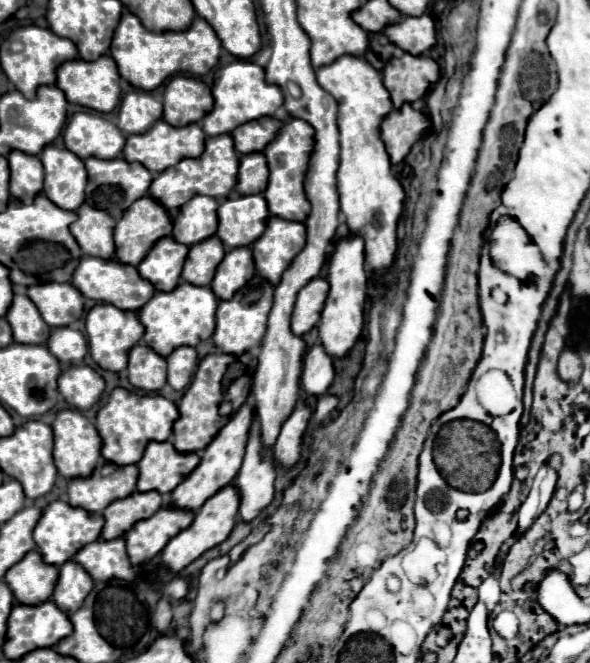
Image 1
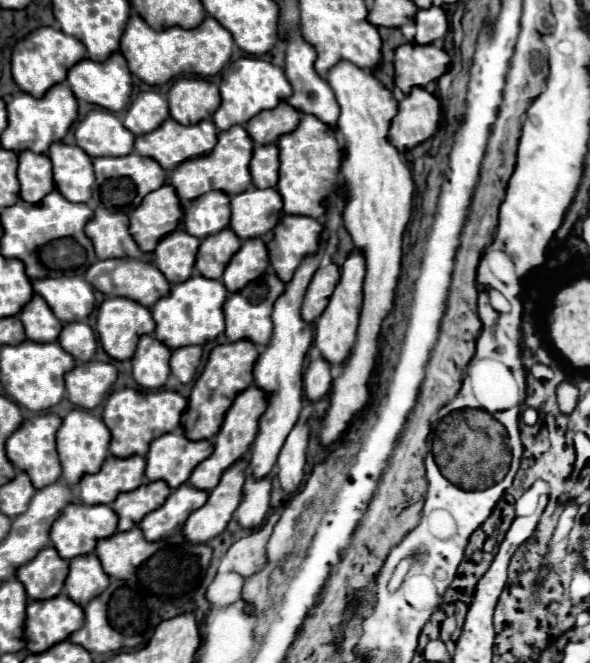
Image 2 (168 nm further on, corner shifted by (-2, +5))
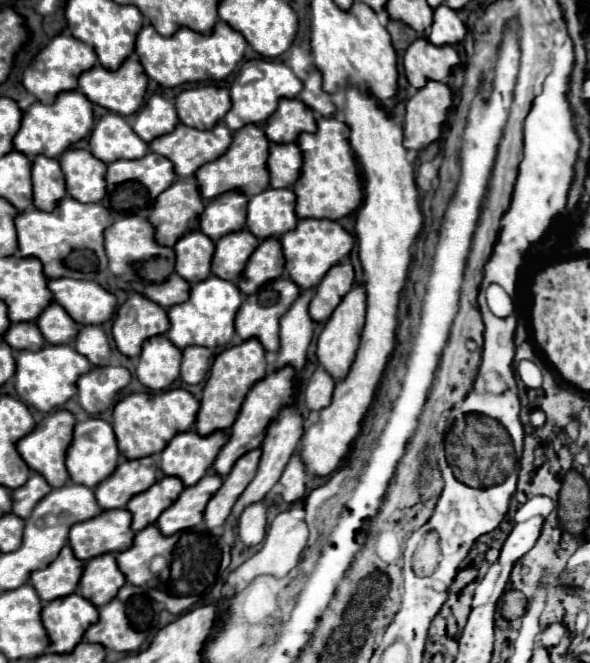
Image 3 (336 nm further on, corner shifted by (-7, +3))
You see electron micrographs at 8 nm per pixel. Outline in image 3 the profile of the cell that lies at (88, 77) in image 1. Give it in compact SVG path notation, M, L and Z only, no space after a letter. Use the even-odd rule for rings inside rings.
M135 53L125 59L125 63L123 63L123 67L119 67L119 71L107 71L105 67L95 65L93 69L85 71L79 77L79 89L81 89L81 93L85 93L89 97L91 103L97 103L119 115L133 115L141 107L145 93L147 93L147 83L149 83L149 77L145 75L143 65L139 63L139 57Z

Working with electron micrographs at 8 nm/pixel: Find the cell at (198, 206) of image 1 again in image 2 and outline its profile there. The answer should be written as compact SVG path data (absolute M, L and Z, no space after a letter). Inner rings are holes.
M208 191L190 201L184 211L184 227L190 235L204 239L228 227L230 197L222 191Z

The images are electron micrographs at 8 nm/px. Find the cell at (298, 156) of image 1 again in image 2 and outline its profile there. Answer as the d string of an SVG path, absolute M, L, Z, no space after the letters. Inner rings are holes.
M302 115L298 127L292 133L286 133L278 139L280 149L280 181L276 185L278 193L284 201L284 213L288 215L306 215L306 217L322 217L326 207L322 201L336 187L338 161L342 159L336 133L314 115Z

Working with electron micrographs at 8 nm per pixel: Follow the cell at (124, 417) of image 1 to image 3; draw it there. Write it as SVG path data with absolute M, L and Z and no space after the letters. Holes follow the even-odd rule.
M185 389L127 395L113 409L113 429L117 435L119 451L127 459L141 459L161 453L175 433L189 431L189 427L195 423L197 411L199 401Z

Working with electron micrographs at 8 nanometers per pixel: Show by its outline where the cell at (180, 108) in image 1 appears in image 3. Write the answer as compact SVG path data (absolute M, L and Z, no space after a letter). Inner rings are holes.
M201 85L179 93L175 105L183 125L195 129L213 129L231 109L231 99L225 87Z

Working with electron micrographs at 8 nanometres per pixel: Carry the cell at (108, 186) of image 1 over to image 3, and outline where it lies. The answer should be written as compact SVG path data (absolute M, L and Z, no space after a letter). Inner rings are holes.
M147 153L143 159L137 161L127 161L119 159L115 163L107 165L107 193L111 201L111 209L117 213L143 213L147 215L159 193L163 193L171 183L175 181L175 169L173 163L157 153Z

